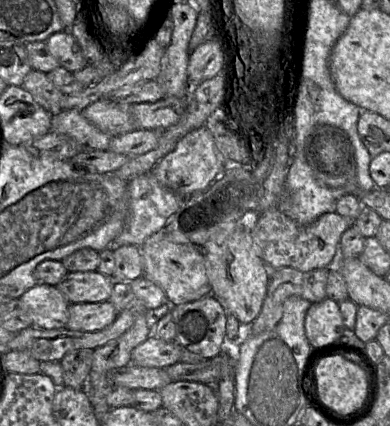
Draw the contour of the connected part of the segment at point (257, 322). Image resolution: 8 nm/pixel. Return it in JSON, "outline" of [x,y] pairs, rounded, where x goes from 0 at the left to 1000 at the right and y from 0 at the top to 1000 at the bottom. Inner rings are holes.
{"outline":[[[731,627],[695,634],[669,732],[636,768],[636,786],[659,789],[703,772],[721,754],[728,711],[744,697],[767,697],[800,714],[836,702],[841,643],[844,631],[772,638]]]}

